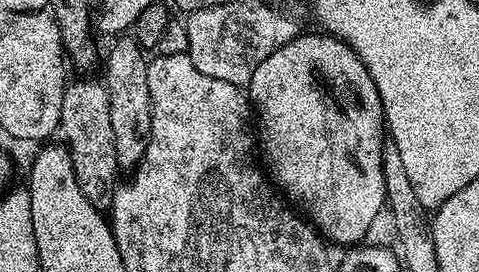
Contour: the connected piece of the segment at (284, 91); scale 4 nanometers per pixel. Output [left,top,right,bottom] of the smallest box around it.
[250,34,382,246]

